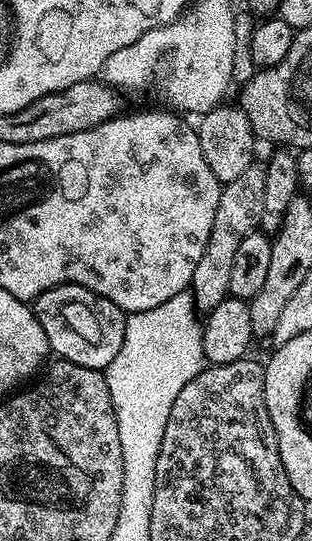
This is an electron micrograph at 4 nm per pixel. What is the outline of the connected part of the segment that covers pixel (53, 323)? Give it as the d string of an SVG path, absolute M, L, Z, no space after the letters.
M61 284L41 292L32 307L40 326L44 326L44 334L48 334L55 357L76 362L76 366L104 370L120 354L127 313L108 302L108 298L79 284Z

